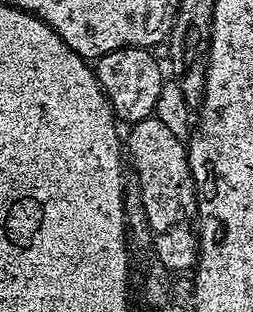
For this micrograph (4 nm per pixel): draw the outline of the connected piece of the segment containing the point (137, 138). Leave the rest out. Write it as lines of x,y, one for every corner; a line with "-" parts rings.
153,117
141,119
129,128
130,136
124,139
128,148
128,159
132,170
140,177
140,188
143,193
144,210
147,213
148,225
151,227
152,255
163,262
171,273
190,273
198,265
198,229
195,226
198,217
198,202
194,178
188,165
187,144
171,133
164,121

